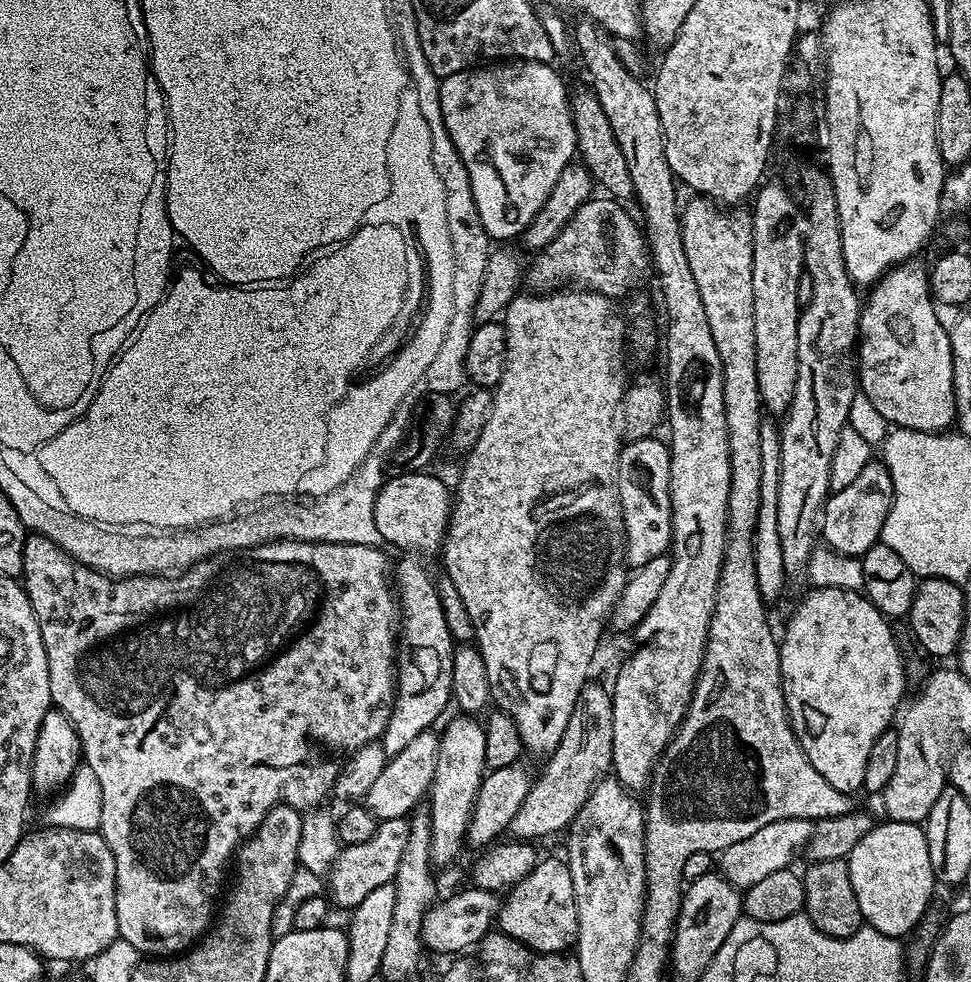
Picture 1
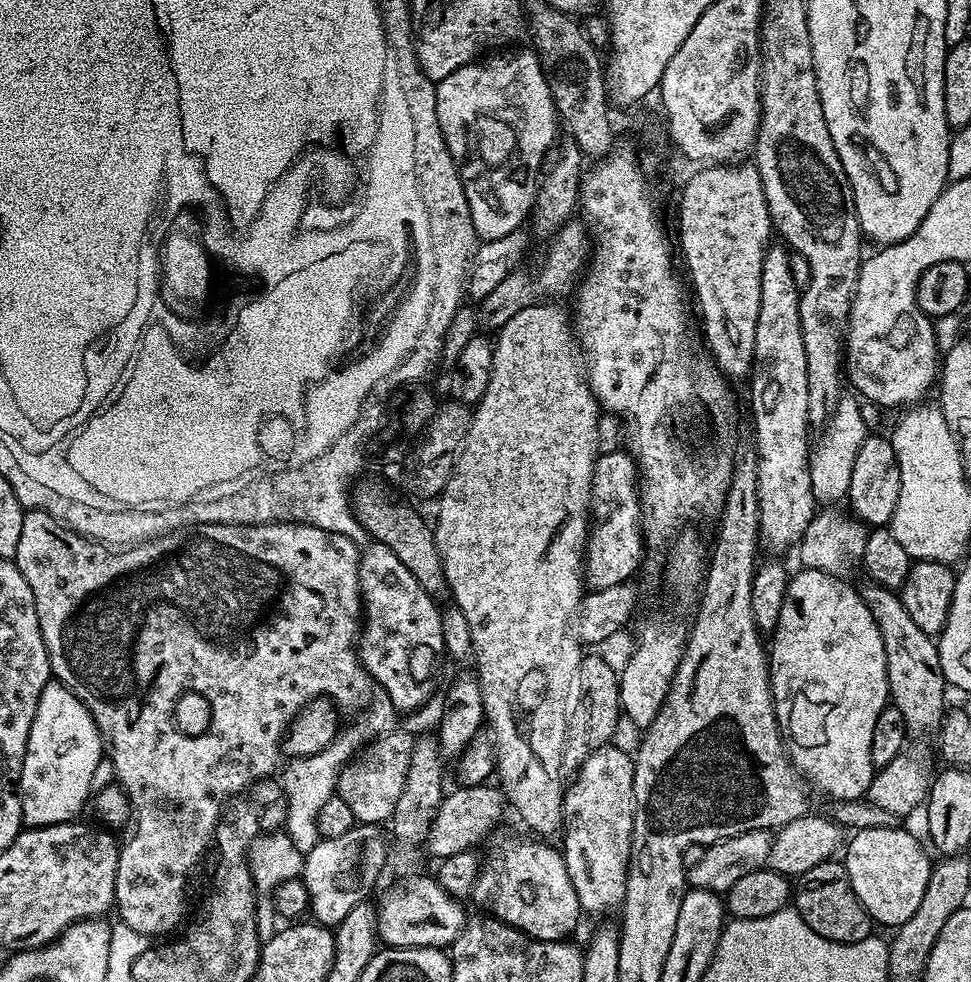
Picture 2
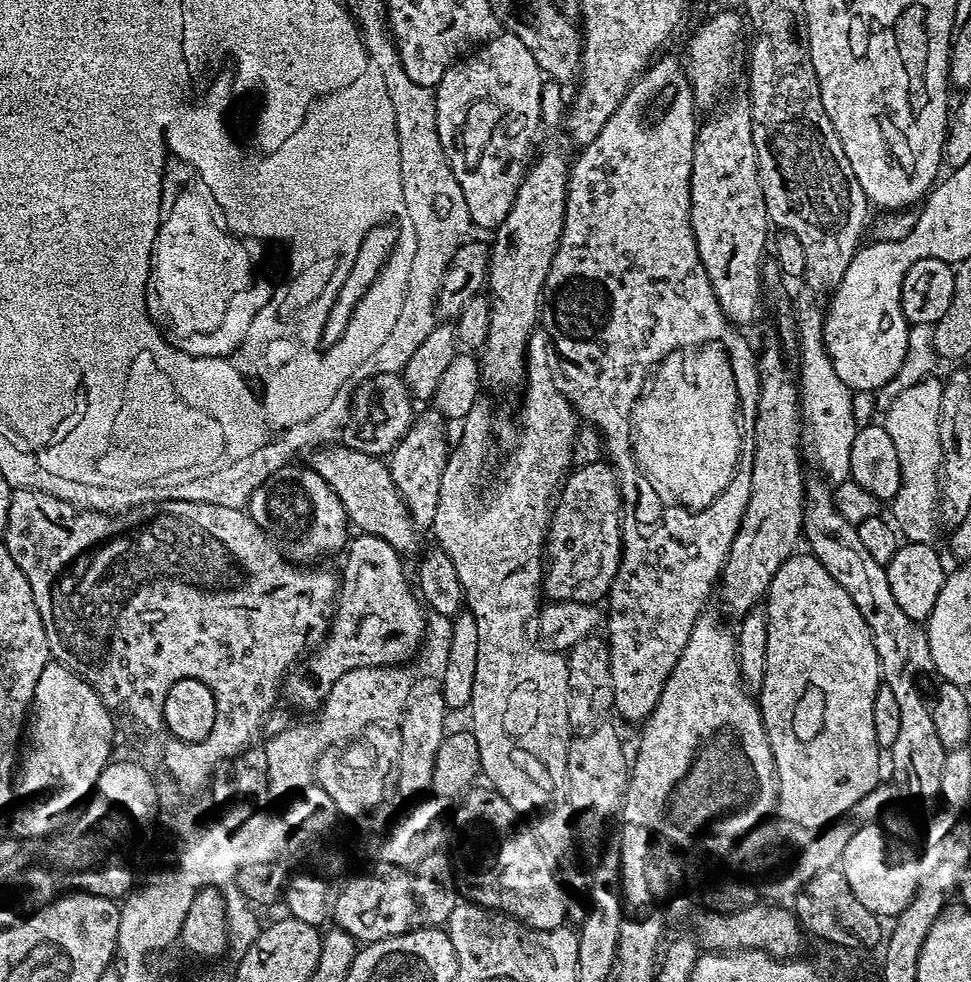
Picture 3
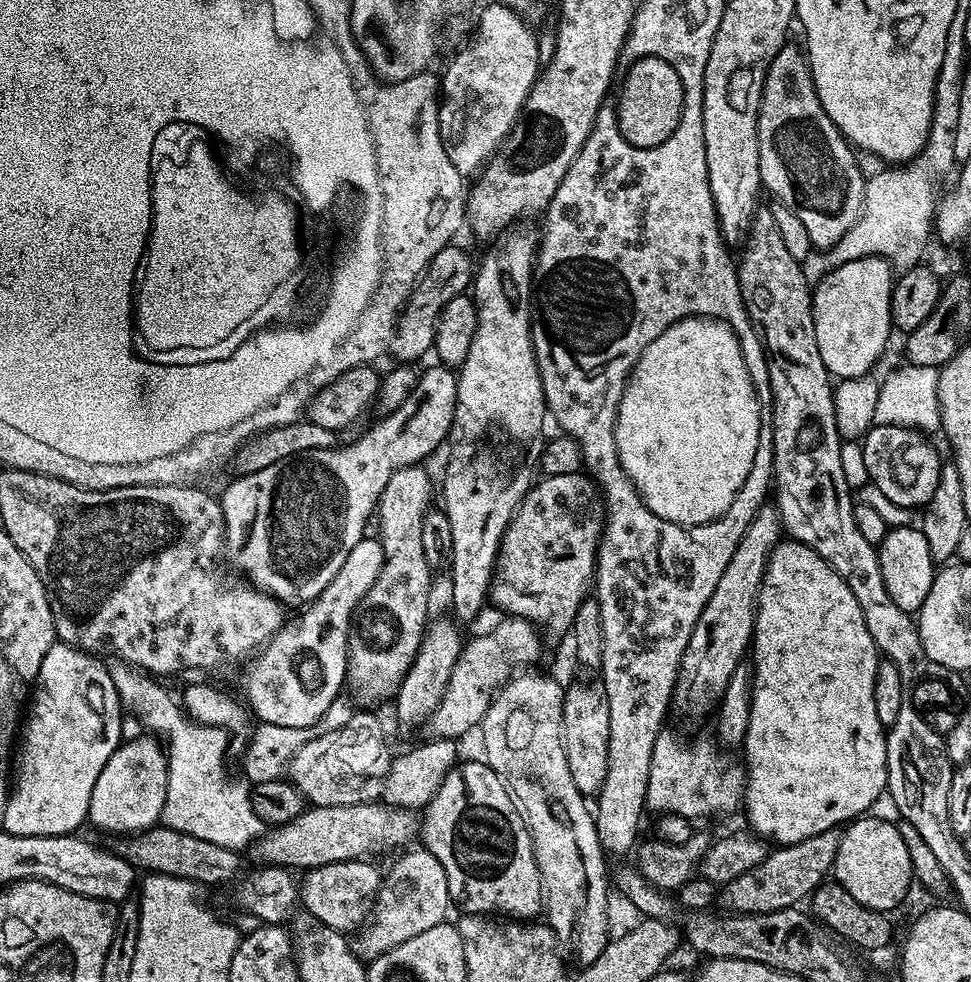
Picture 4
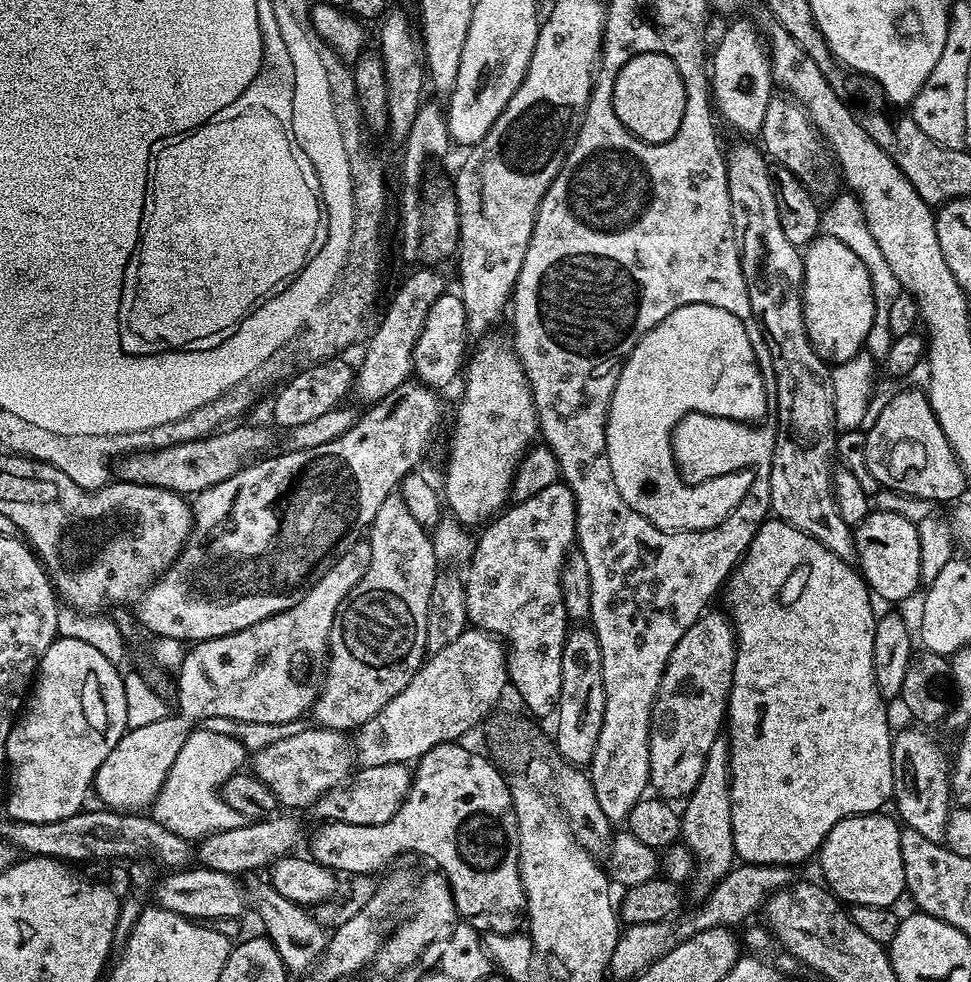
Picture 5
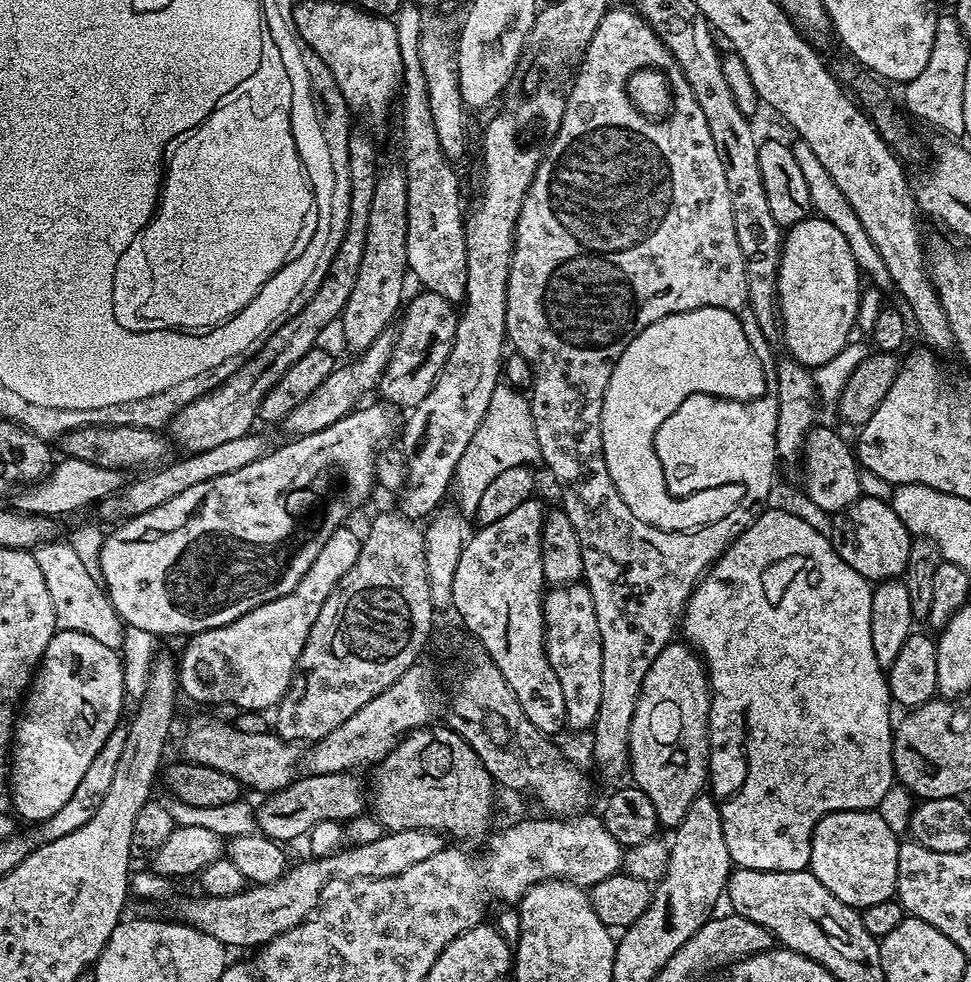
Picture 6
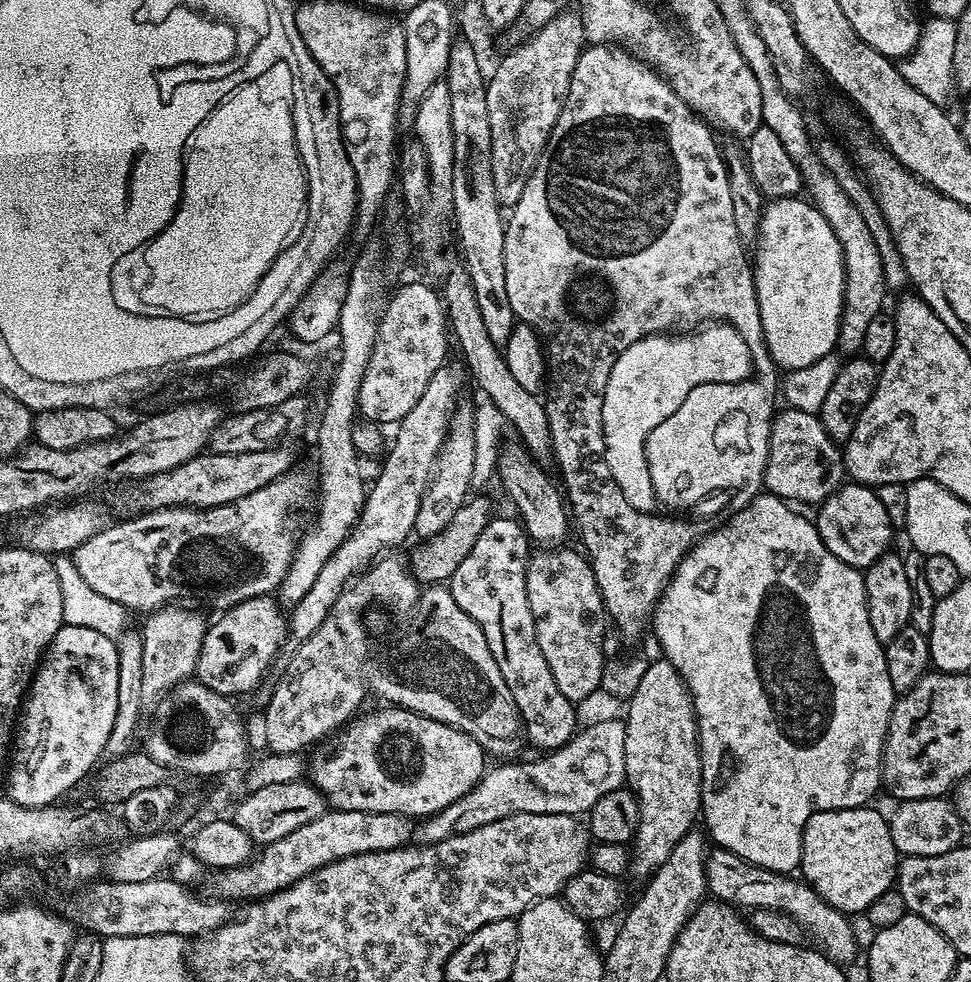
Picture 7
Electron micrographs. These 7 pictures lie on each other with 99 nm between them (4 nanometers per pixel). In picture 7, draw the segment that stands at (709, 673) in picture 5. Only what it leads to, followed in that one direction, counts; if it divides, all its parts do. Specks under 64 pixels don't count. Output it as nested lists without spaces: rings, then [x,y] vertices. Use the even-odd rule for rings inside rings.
[[[657,658],[649,663],[638,688],[627,701],[628,716],[624,720],[624,761],[627,787],[636,796],[640,821],[630,844],[631,875],[647,878],[670,858],[670,850],[678,846],[685,834],[693,831],[700,811],[700,742],[696,738],[696,715],[692,696],[678,670],[669,660]]]

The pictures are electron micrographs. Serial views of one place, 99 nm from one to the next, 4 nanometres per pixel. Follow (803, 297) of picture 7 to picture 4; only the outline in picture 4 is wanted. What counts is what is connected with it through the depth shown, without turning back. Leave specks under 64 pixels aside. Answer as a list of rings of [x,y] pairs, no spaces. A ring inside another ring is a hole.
[[[874,255],[846,261],[825,274],[820,284],[815,285],[812,293],[812,317],[814,318],[814,334],[818,338],[818,354],[822,354],[822,362],[826,370],[840,380],[858,379],[872,372],[871,368],[880,360],[888,339],[894,335],[892,326],[892,285],[894,268],[883,255]]]

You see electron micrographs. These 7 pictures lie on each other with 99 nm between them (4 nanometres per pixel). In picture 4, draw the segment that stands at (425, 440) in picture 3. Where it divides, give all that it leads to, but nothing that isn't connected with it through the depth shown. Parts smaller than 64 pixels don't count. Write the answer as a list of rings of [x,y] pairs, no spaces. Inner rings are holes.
[[[411,464],[409,468],[398,470],[398,474],[390,474],[390,482],[386,482],[386,490],[382,490],[380,495],[378,539],[384,551],[384,561],[377,581],[360,602],[354,627],[348,634],[346,692],[349,692],[347,695],[357,705],[360,703],[360,706],[376,706],[372,704],[380,704],[383,700],[391,701],[395,697],[396,691],[400,689],[404,675],[410,670],[417,649],[420,648],[420,640],[425,634],[426,623],[430,618],[428,595],[434,579],[434,570],[428,565],[425,551],[422,550],[421,539],[423,518],[429,512],[431,500],[432,480],[428,477],[427,470],[420,464]]]

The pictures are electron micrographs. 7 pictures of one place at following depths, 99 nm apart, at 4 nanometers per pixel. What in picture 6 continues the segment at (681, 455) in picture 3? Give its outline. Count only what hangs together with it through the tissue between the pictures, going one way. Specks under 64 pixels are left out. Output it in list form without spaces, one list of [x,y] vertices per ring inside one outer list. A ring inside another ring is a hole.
[[[695,308],[689,312],[675,312],[642,330],[626,350],[622,358],[612,367],[610,382],[600,411],[600,429],[602,430],[602,450],[606,458],[606,470],[622,494],[622,502],[630,506],[637,518],[642,518],[650,526],[667,532],[690,532],[705,528],[714,522],[726,518],[733,512],[734,506],[743,502],[746,495],[742,485],[714,485],[712,489],[702,490],[689,496],[675,496],[668,492],[666,478],[663,477],[662,463],[655,453],[655,432],[660,420],[669,418],[676,404],[682,403],[694,394],[717,396],[718,399],[751,401],[769,391],[762,362],[750,346],[750,338],[742,326],[740,317],[725,308]]]

